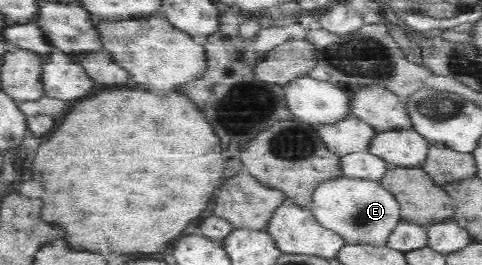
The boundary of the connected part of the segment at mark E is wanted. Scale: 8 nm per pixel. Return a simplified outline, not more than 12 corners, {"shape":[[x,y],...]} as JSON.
{"shape":[[341,177],[308,203],[347,244],[384,246],[403,220],[380,182]]}

